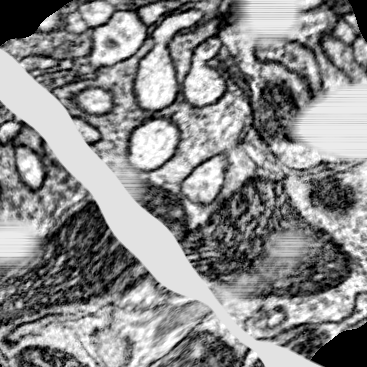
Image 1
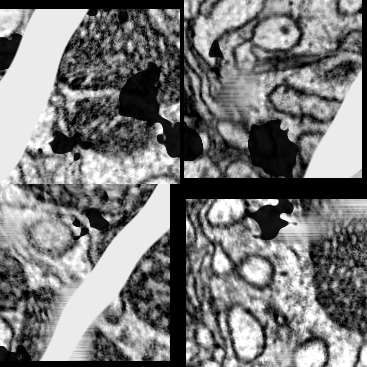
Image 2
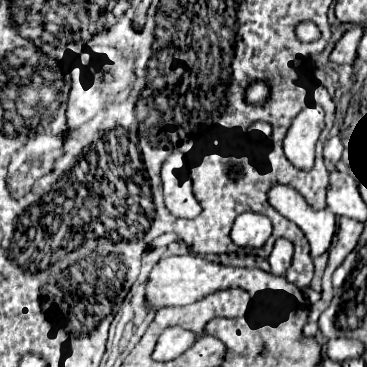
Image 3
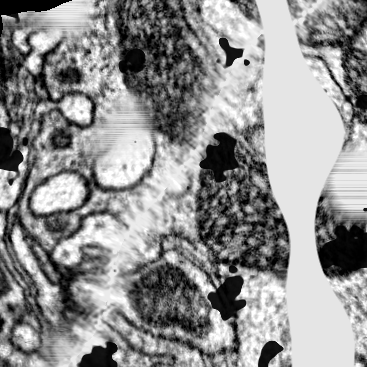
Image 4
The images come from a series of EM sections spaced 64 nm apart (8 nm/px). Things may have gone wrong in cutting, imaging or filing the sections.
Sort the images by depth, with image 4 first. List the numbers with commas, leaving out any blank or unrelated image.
4, 1, 2, 3

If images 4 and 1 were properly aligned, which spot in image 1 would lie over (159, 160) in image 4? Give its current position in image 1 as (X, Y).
(173, 167)

